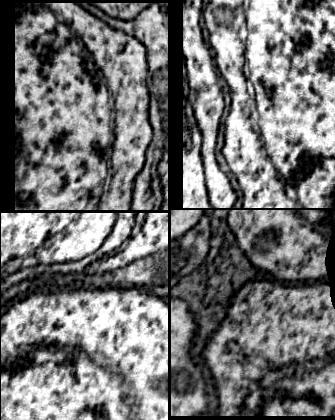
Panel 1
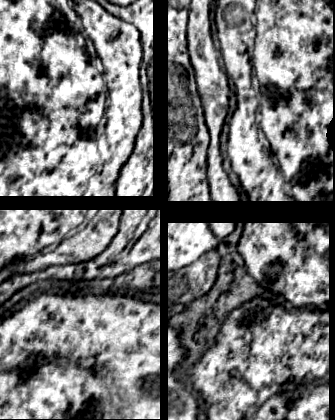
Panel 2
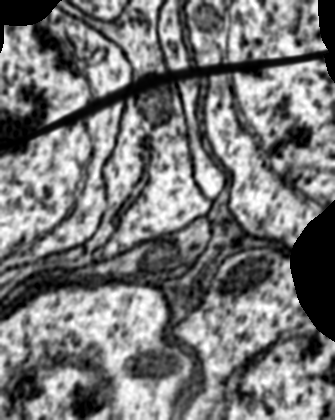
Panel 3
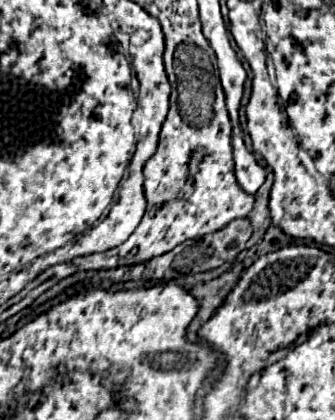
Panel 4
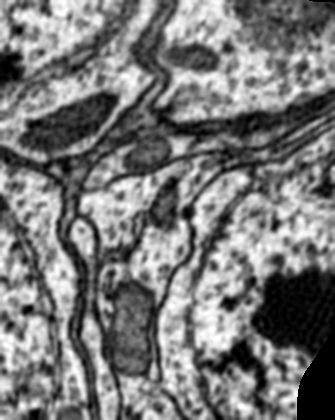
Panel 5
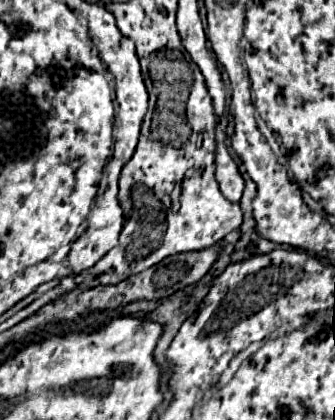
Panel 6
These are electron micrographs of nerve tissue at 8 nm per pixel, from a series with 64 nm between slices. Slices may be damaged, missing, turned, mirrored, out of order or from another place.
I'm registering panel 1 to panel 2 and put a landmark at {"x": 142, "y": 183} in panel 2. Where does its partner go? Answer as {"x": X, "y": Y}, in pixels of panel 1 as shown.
{"x": 151, "y": 195}

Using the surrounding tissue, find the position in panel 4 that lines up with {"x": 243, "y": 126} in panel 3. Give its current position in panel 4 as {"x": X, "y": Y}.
{"x": 286, "y": 127}

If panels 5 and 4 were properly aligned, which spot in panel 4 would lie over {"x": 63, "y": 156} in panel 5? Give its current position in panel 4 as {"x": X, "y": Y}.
{"x": 275, "y": 250}

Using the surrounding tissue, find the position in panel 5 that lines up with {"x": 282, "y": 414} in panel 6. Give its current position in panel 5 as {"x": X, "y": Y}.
{"x": 51, "y": 2}

